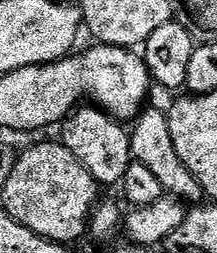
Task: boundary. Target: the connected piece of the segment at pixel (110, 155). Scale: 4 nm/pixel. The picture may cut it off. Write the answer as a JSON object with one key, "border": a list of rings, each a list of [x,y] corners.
{"border":[[[81,105],[64,120],[59,128],[59,142],[63,143],[74,157],[105,188],[123,184],[126,169],[132,162],[132,136],[129,128],[113,115],[108,115],[95,105]]]}

